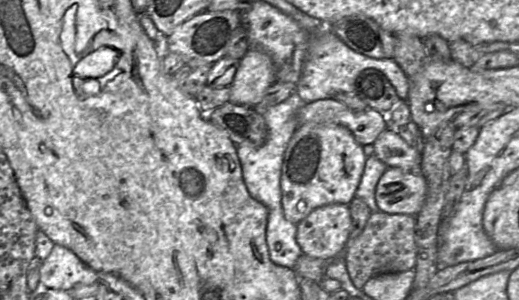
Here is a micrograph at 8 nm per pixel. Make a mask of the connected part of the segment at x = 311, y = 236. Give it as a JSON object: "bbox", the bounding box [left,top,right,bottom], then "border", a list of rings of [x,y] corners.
{"bbox":[296,204,351,260],"border":[[[329,204],[314,209],[297,224],[296,241],[303,254],[333,260],[342,256],[351,230],[349,206]]]}

